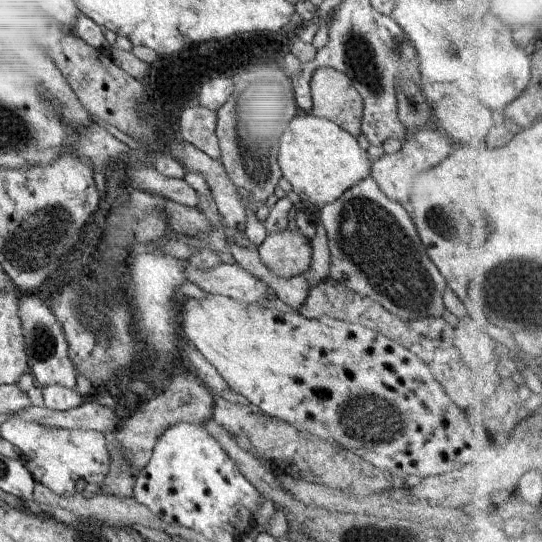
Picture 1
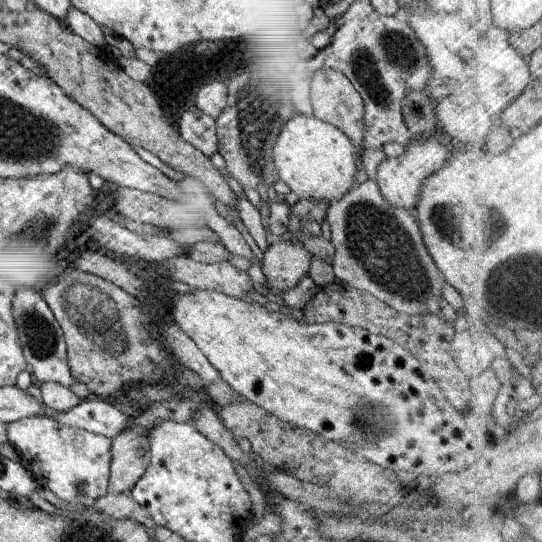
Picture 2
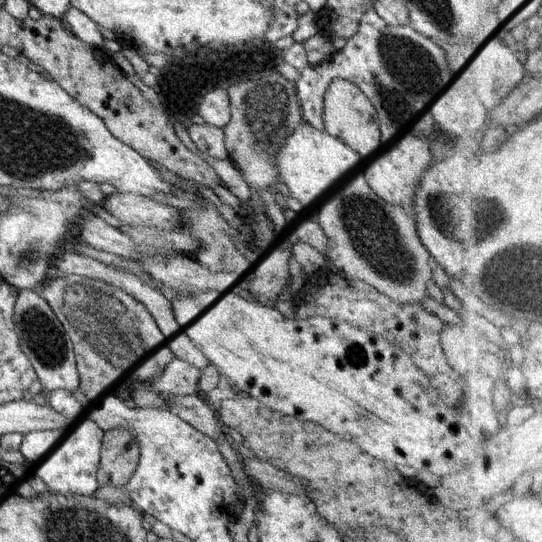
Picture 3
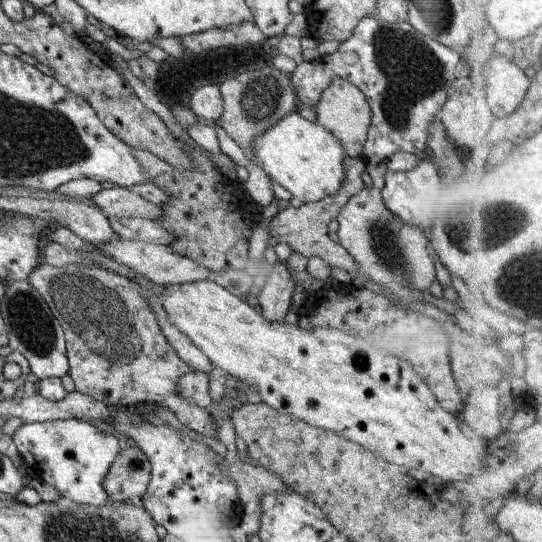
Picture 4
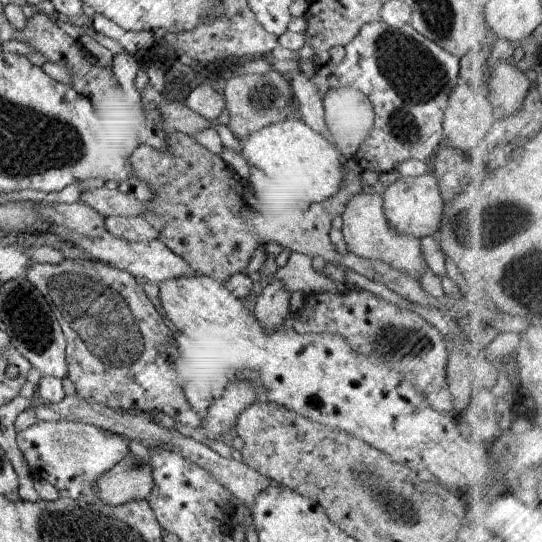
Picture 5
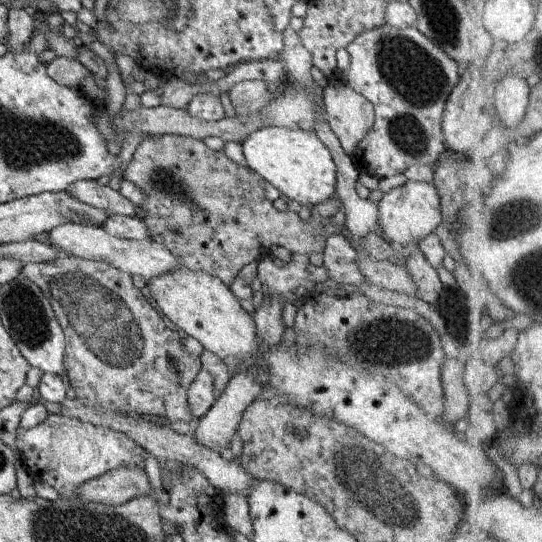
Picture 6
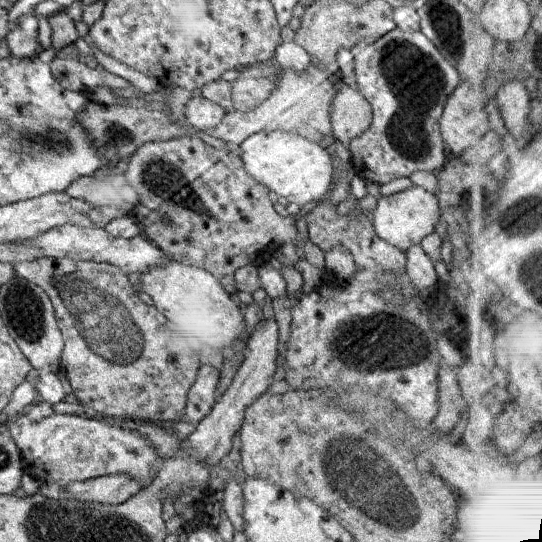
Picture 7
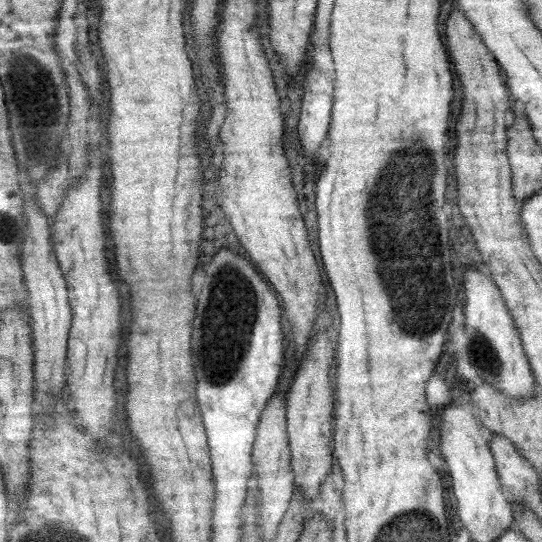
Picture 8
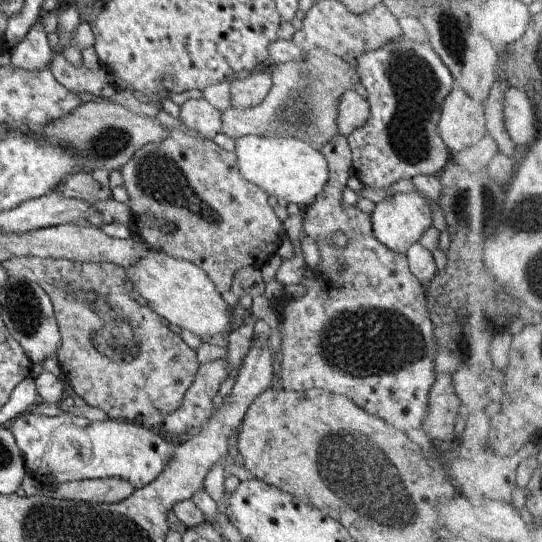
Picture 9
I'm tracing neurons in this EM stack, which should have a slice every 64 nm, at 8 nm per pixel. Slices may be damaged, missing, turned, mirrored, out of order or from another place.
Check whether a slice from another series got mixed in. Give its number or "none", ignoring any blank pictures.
8

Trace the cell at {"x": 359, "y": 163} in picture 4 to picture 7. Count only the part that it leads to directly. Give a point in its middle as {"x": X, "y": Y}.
{"x": 209, "y": 212}

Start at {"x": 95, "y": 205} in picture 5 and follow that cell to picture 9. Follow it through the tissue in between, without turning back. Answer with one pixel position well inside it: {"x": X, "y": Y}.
{"x": 81, "y": 185}

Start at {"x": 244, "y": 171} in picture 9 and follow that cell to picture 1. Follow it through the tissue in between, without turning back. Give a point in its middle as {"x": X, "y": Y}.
{"x": 322, "y": 162}

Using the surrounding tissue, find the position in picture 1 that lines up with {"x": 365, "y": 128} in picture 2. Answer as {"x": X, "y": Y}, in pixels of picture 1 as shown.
{"x": 365, "y": 128}

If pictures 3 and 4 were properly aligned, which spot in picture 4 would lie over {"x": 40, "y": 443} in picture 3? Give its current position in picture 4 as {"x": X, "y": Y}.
{"x": 30, "y": 432}

